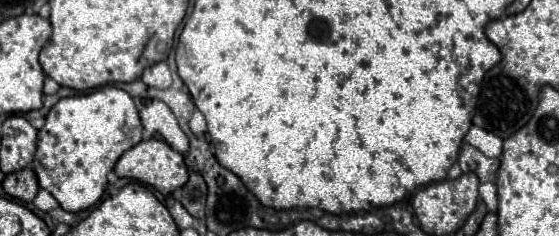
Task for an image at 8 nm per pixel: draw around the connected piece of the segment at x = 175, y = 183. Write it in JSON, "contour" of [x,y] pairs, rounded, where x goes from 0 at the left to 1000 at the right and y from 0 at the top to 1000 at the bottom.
{"contour":[[[265,589],[250,597],[243,623],[229,631],[208,691],[204,708],[211,750],[229,750],[229,758],[247,758],[261,784],[272,784],[283,801],[290,826],[304,826],[311,801],[326,792],[336,767],[336,708],[329,691],[329,657],[311,640],[297,597],[286,589]]]}

